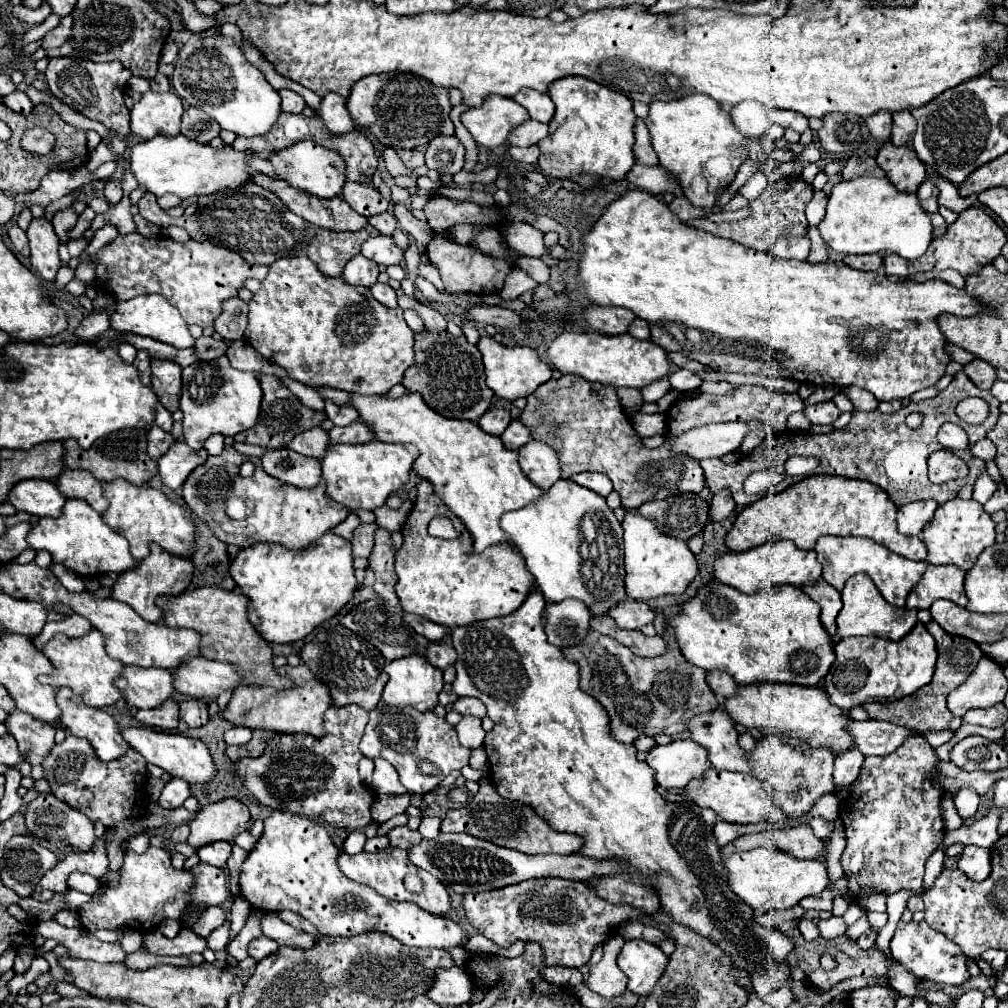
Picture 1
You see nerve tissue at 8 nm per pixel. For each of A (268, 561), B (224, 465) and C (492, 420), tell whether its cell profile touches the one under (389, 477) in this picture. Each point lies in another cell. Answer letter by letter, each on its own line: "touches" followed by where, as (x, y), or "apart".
A: apart
B: touches (334, 499)
C: apart

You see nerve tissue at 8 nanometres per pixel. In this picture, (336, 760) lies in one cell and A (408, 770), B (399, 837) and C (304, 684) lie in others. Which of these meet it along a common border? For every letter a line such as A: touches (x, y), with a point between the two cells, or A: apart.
A: touches (362, 735)
B: apart
C: touches (309, 733)

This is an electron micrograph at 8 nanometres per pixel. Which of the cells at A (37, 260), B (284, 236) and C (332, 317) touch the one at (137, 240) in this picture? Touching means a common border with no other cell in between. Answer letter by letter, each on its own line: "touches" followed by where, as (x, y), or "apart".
A: apart
B: touches (231, 250)
C: touches (266, 275)

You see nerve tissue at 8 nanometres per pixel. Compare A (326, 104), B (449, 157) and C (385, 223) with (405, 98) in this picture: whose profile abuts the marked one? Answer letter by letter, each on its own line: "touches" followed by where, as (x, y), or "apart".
A: touches (349, 112)
B: touches (439, 135)
C: apart

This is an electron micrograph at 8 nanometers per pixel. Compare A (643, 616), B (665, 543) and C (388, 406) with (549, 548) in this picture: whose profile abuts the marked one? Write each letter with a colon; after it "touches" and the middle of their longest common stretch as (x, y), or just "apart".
A: touches (616, 605)
B: touches (623, 561)
C: touches (511, 511)

